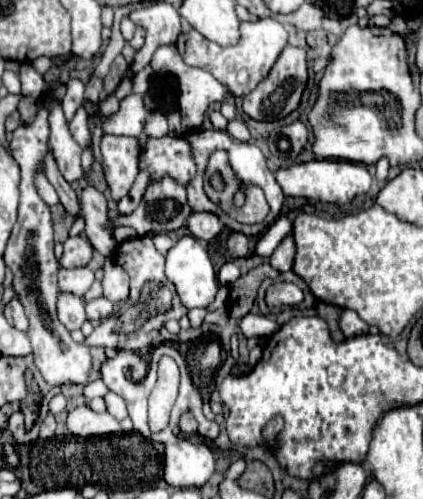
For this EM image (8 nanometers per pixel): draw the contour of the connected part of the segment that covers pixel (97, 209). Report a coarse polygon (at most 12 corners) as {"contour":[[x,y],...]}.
{"contour":[[94,186],[80,196],[90,244],[104,256],[116,252],[106,198]]}

